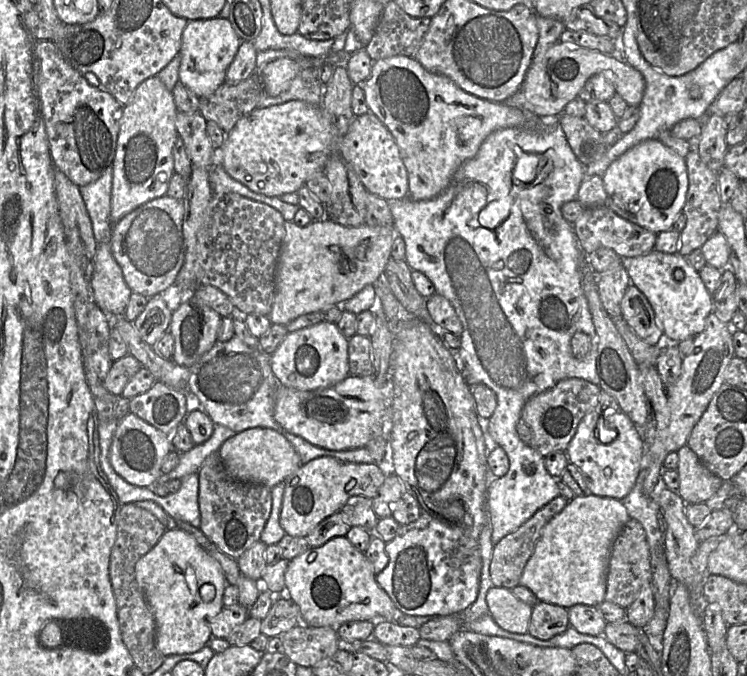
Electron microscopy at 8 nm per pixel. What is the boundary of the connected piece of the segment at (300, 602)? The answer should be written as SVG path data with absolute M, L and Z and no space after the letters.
M346 536L309 548L289 561L285 594L300 607L300 622L311 627L334 627L350 621L398 622L403 613L376 581L372 563Z

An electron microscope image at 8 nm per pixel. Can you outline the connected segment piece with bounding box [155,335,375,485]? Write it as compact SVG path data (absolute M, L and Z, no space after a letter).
M234 335L226 342L216 341L212 348L188 368L190 409L202 409L212 420L214 430L211 437L185 453L180 453L177 466L167 474L161 474L155 483L165 485L173 479L198 472L205 459L218 452L222 444L236 433L255 427L272 428L282 433L293 445L302 464L322 457L335 457L343 462L375 463L366 447L350 450L328 450L316 446L306 439L286 431L275 419L275 399L279 380L274 375L271 359L261 348L250 347Z

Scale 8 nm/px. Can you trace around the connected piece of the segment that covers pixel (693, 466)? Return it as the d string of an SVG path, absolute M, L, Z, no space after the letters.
M687 444L677 453L679 456L677 492L686 505L705 503L720 489L724 481L709 471Z

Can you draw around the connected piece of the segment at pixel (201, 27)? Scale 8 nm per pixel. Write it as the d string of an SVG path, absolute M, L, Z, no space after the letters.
M215 17L188 21L182 32L179 81L199 98L211 95L225 82L226 71L241 41L228 19Z

